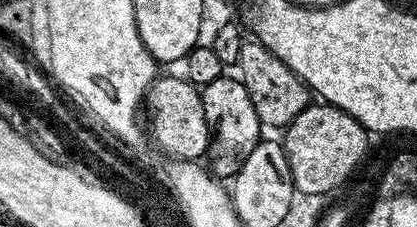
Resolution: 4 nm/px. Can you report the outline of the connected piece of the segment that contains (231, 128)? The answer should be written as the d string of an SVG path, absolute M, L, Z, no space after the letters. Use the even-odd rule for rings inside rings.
M221 77L218 81L210 81L210 85L202 89L208 126L206 167L221 181L231 180L232 176L238 173L238 169L242 169L246 157L254 153L256 144L262 139L262 128L258 121L258 113L254 113L254 104L250 102L250 93L246 93L239 78L228 78Z

